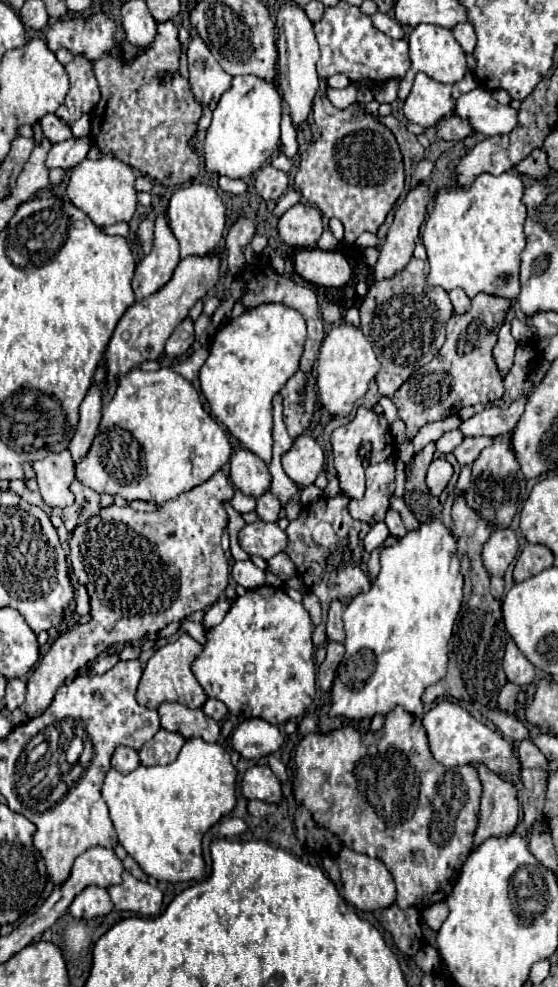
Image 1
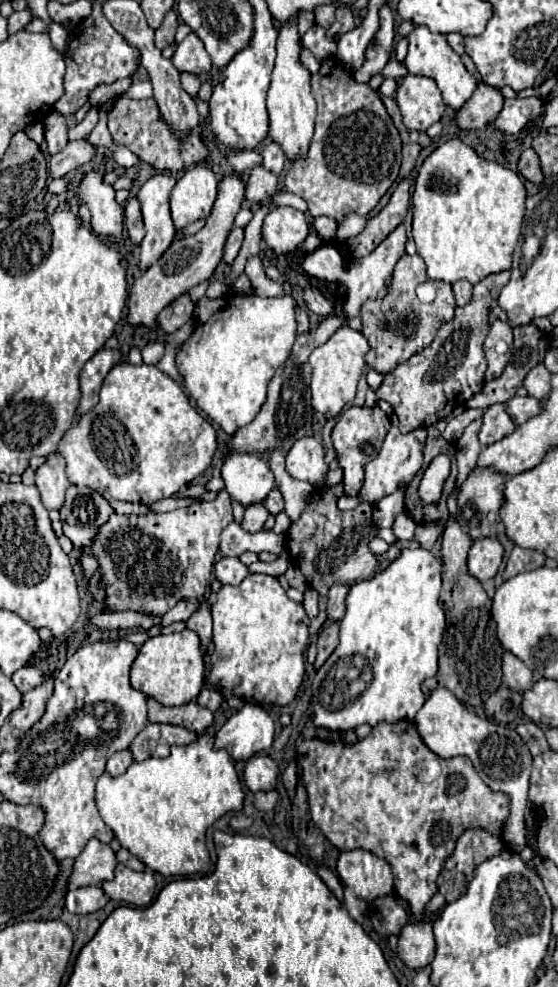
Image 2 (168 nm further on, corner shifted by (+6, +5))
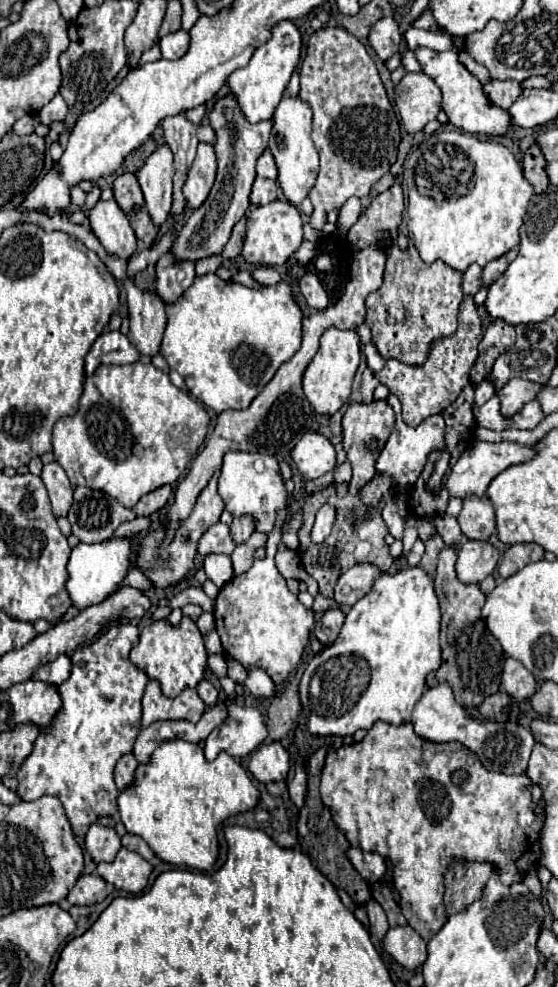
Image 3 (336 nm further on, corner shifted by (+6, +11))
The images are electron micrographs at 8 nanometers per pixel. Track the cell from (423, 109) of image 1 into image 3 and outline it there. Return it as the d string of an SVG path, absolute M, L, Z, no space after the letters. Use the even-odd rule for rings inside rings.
M406 73L396 85L394 103L404 129L414 135L440 113L440 89L426 73Z

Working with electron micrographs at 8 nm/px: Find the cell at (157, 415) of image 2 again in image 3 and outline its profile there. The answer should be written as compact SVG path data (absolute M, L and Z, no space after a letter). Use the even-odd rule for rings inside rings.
M140 361L136 363L128 363L128 365L100 365L92 377L86 377L84 381L84 393L80 397L80 409L76 411L76 415L72 417L62 417L56 421L54 425L54 435L52 435L52 443L54 443L54 457L56 461L64 467L68 479L72 485L86 485L90 489L98 489L108 493L110 497L118 499L124 507L134 507L142 495L162 487L162 485L174 485L178 483L184 475L188 465L194 461L194 457L198 455L198 451L204 445L204 437L208 435L208 427L210 427L210 415L206 409L202 409L186 391L178 389L176 385L172 385L172 381L168 379L168 375L160 369L156 369L154 365L144 365Z

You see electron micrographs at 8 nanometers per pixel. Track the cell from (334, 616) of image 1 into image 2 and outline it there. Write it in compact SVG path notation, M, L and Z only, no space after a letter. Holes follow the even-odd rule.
M336 583L334 587L330 587L328 591L328 619L332 621L340 621L346 613L346 595L350 591L350 585L342 585L342 583Z

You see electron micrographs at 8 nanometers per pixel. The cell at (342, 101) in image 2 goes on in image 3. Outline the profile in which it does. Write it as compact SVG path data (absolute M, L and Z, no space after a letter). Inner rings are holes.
M324 27L310 35L306 57L300 65L300 99L308 101L314 111L312 121L312 141L320 153L320 171L310 191L310 201L314 211L310 215L310 225L314 229L324 227L324 215L332 209L340 209L350 197L368 197L372 187L390 171L396 163L398 145L400 145L400 123L392 109L392 103L386 97L384 85L376 71L372 57L366 47L350 35L344 27Z

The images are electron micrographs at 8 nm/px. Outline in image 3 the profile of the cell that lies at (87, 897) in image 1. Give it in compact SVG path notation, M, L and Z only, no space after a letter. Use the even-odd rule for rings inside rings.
M98 873L82 875L68 893L70 905L94 905L106 899L106 881Z

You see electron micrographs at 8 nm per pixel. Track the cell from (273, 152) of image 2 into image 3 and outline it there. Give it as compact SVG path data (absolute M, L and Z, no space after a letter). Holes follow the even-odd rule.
M266 149L266 153L262 153L262 157L258 159L256 171L258 171L260 177L266 177L266 179L276 179L278 177L278 169L274 165L274 157L272 157L270 149Z

